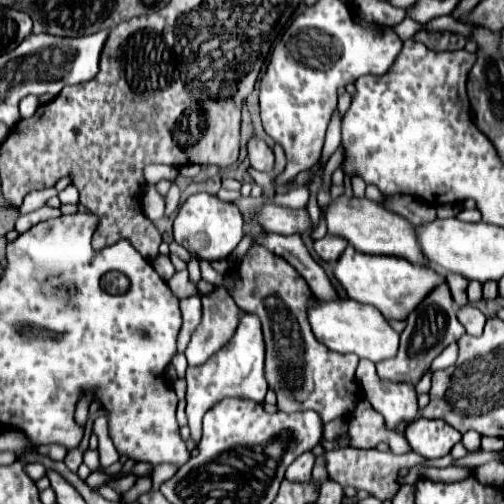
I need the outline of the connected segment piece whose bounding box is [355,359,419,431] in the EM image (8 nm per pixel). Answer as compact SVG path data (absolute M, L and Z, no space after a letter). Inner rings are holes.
M361 359L357 367L357 385L371 401L373 409L385 419L385 427L395 431L401 423L411 423L419 415L417 391L409 383L387 383L375 373L375 363Z

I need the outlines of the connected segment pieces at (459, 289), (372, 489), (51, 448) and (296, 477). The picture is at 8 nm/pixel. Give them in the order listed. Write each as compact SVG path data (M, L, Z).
M447 273L447 283L449 283L449 289L451 289L451 295L453 295L453 301L463 307L467 305L467 285L469 285L469 279L461 277L459 273Z
M345 447L345 449L335 449L327 451L327 473L331 479L341 483L343 487L355 487L355 489L365 489L373 497L381 501L393 501L397 494L399 485L399 469L407 467L411 469L413 465L421 463L423 457L417 453L407 453L407 455L393 455L391 451L381 453L377 449L355 449L355 447Z
M43 445L43 447L37 447L37 453L59 461L59 459L63 459L67 455L67 449L61 447L61 445Z
M305 451L301 457L297 457L289 469L287 469L287 479L289 481L309 481L311 479L311 469L315 463L315 455L311 451Z

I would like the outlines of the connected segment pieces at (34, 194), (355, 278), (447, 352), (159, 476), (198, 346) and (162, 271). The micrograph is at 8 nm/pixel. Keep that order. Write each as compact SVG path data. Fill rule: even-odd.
M54 187L31 191L24 197L21 207L18 210L21 214L29 213L42 207L50 198L57 195L58 191Z
M351 245L339 257L335 265L335 277L351 299L375 305L385 319L407 319L407 315L425 299L425 293L429 293L433 285L441 285L441 281L445 281L445 275L437 269L425 269L425 265L413 265L403 257L361 253Z
M456 342L447 346L442 353L437 356L433 361L441 361L441 366L445 368L455 365L458 356L458 345Z
M167 463L154 466L152 474L152 490L158 491L161 483L173 477L177 471L178 469L174 465Z
M227 281L225 285L217 285L211 293L201 295L201 323L185 349L189 365L201 365L215 351L219 351L229 341L229 337L233 337L237 323L239 309L229 295Z
M159 255L159 257L155 257L153 259L153 267L157 269L157 273L167 281L173 273L175 273L175 269L173 269L173 263L171 263L171 259L169 257L165 257L165 255Z

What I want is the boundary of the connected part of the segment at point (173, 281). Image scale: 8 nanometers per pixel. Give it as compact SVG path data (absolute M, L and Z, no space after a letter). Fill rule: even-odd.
M177 271L169 281L167 285L173 289L173 293L183 299L183 297L191 297L191 295L197 295L195 291L195 285L189 283L189 277L187 277L187 271Z

